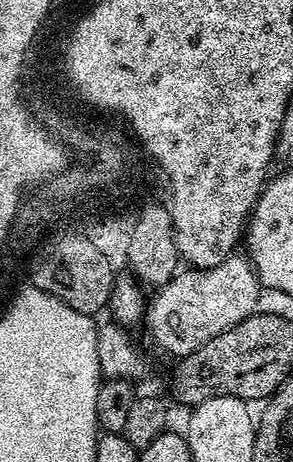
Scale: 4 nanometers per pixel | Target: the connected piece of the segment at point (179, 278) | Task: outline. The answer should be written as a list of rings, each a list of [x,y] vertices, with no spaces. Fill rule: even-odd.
[[[233,256],[205,270],[181,269],[151,296],[146,310],[148,330],[158,349],[173,354],[173,359],[184,359],[214,336],[257,313],[261,291],[256,269],[244,256]]]

